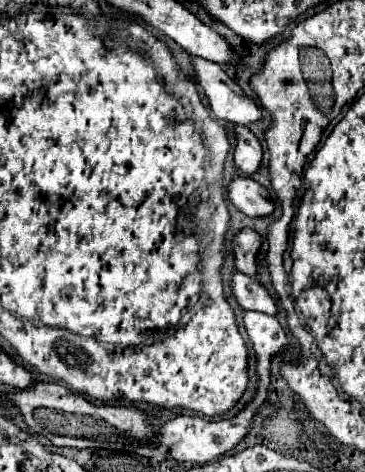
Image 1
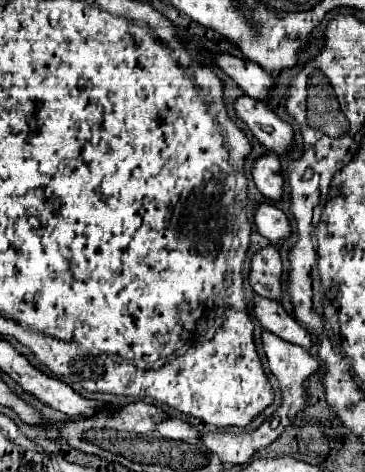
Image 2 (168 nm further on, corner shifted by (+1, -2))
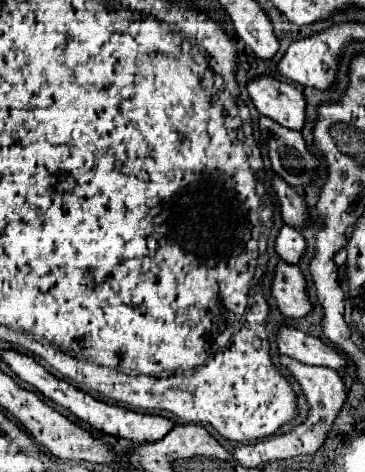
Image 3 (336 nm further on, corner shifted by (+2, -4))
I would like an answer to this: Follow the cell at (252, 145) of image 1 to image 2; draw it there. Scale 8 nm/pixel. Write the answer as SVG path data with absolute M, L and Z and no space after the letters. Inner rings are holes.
M267 152L267 154L261 154L259 158L255 158L255 162L251 166L251 176L263 196L267 196L271 200L281 198L283 176L281 176L277 154Z

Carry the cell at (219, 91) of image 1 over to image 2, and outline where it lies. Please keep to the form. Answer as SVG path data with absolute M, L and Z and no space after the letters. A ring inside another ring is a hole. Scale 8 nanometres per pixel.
M241 96L235 100L235 114L239 120L247 124L251 134L267 148L277 154L283 154L293 144L293 130L287 122L283 122L273 110L269 110L263 102Z

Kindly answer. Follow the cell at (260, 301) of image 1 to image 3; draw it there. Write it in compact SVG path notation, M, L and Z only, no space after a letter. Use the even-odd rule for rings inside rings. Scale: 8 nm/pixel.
M280 326L278 338L276 338L278 350L284 356L290 356L302 364L308 366L326 366L336 370L338 374L344 374L348 362L342 354L336 352L336 348L324 344L320 338L308 336L296 328Z

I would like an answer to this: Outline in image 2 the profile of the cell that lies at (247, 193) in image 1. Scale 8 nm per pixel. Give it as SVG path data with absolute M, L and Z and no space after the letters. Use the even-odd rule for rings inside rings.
M259 202L255 206L253 220L255 220L257 232L271 242L283 242L291 232L285 214L269 202Z

